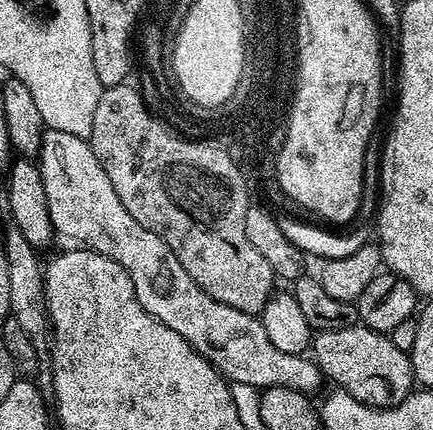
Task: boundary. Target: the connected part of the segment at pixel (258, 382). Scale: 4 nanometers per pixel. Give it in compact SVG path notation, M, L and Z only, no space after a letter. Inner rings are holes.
M45 129L38 155L38 165L42 172L42 188L46 188L46 208L50 208L52 229L57 235L65 238L65 243L93 250L118 264L130 276L130 284L134 284L134 292L138 296L138 304L150 312L166 328L174 328L182 340L186 340L212 366L215 366L229 383L237 382L254 386L257 390L269 390L271 386L281 386L297 390L309 396L315 395L320 385L325 385L324 373L311 357L304 354L281 352L274 348L266 337L266 328L262 328L259 317L246 312L238 312L238 308L230 308L230 304L222 304L222 300L214 300L182 268L182 264L174 252L154 232L142 228L130 212L126 212L122 200L118 200L118 192L114 192L114 184L110 184L110 176L106 176L106 168L98 164L98 156L94 156L91 145L78 136L70 136L70 132L58 132Z

